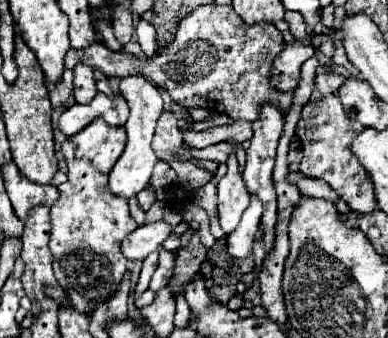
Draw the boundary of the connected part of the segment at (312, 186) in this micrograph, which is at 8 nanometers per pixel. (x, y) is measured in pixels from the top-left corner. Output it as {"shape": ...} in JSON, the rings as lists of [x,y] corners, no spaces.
{"shape":[[[290,173],[290,181],[306,197],[324,197],[324,199],[330,199],[330,201],[338,199],[336,191],[332,191],[332,187],[328,187],[328,183],[324,183],[320,179],[308,179],[308,177],[300,175],[300,173]]]}

